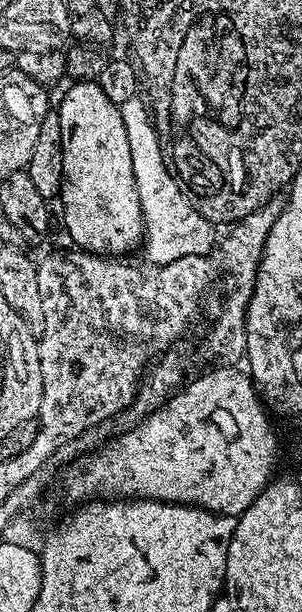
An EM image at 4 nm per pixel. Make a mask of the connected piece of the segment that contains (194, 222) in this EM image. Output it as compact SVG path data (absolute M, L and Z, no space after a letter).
M136 97L120 106L123 125L127 129L127 142L131 145L131 169L135 173L135 185L139 193L139 205L141 206L141 220L145 222L143 236L144 258L151 263L167 263L176 258L186 257L188 254L209 253L215 247L213 239L214 224L207 222L202 215L189 210L189 200L182 194L181 188L173 185L173 176L165 168L165 162L157 148L157 133L153 125L147 103L144 98Z

